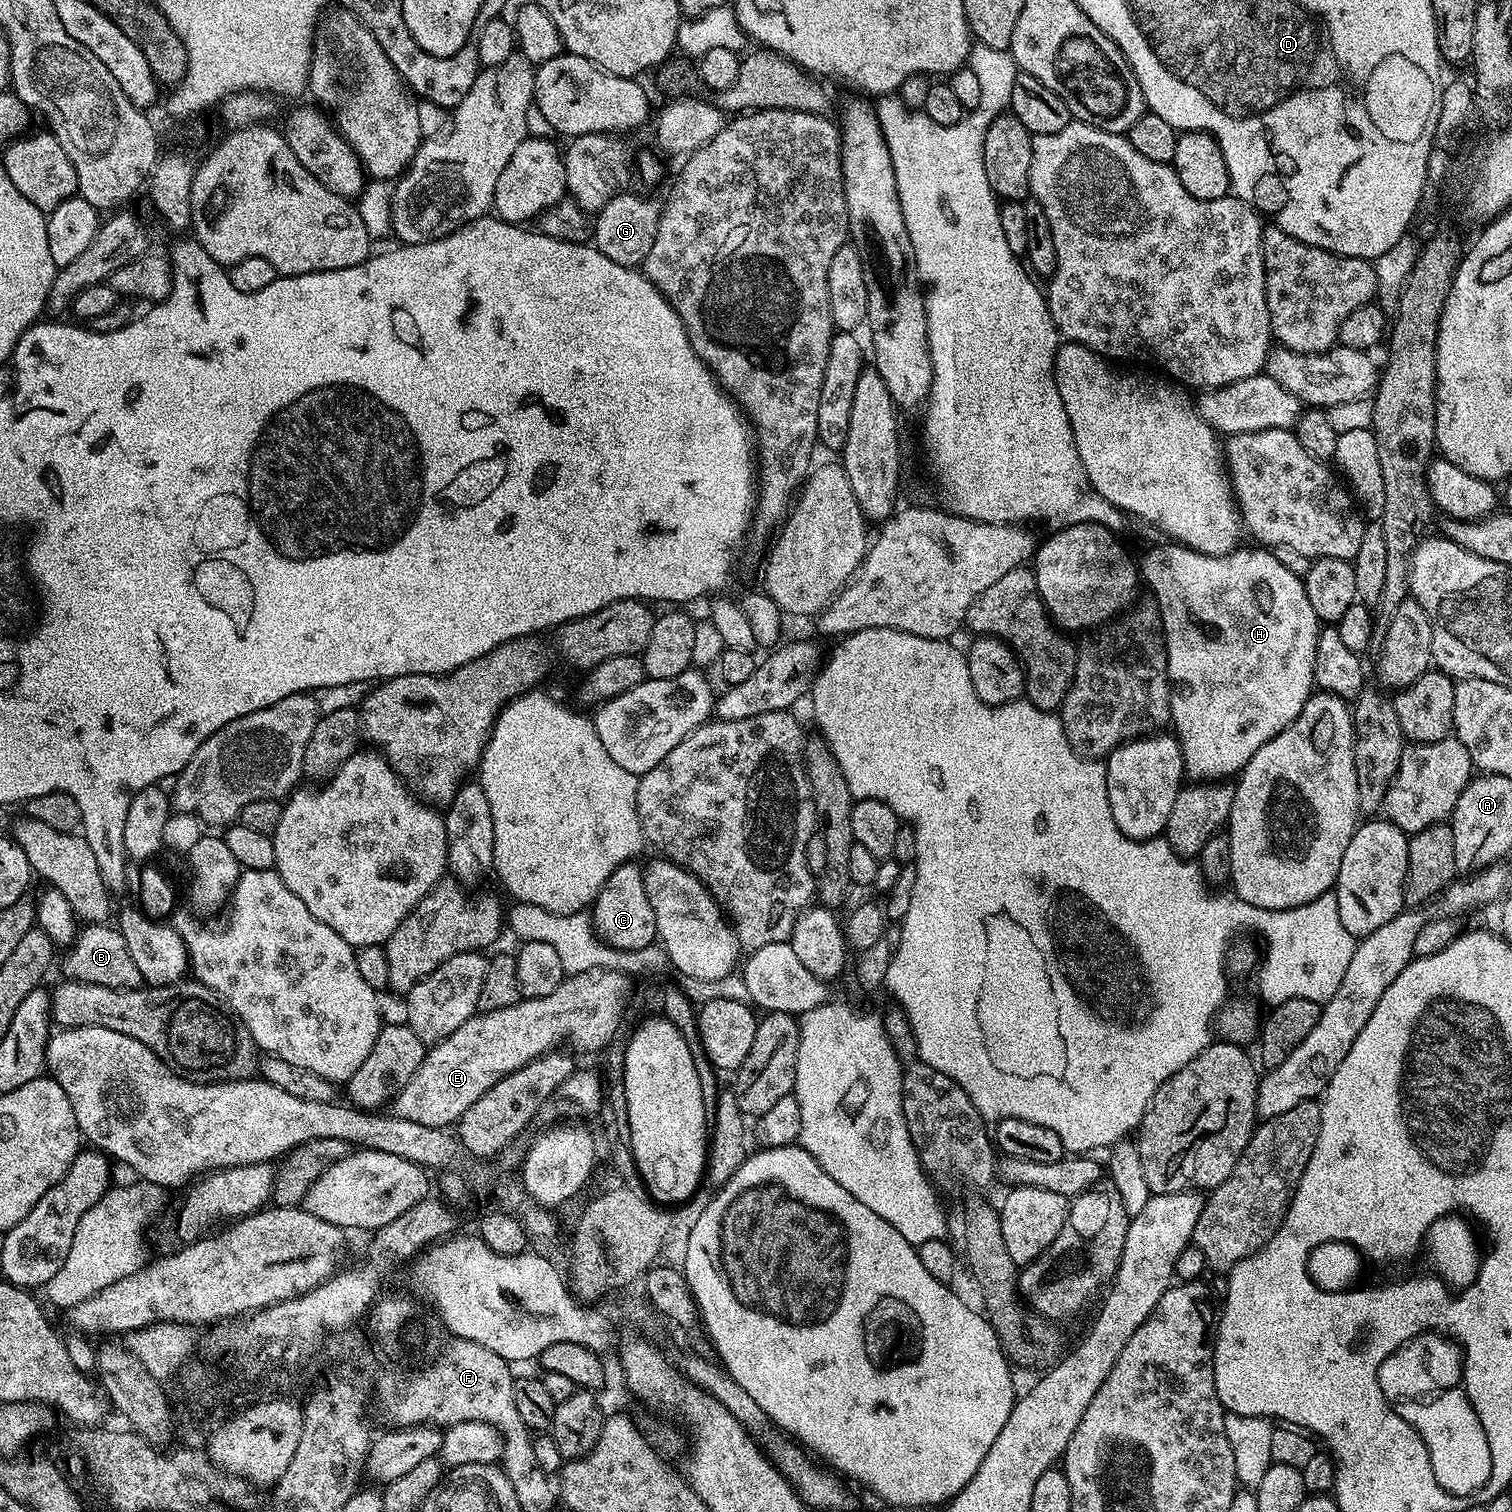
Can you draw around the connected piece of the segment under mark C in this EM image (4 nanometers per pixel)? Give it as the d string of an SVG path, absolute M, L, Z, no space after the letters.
M629 862L618 866L610 878L606 878L603 890L596 896L596 903L591 905L592 924L600 938L612 948L633 952L653 947L656 935L654 906L646 896L644 870L639 863Z

